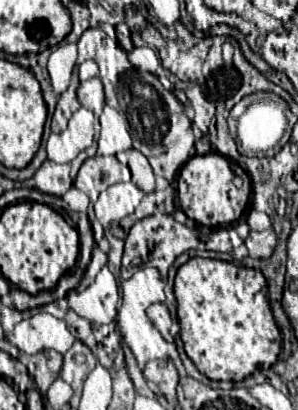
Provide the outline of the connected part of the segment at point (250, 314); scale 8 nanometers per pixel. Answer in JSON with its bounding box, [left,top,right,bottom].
[174,258,282,382]

